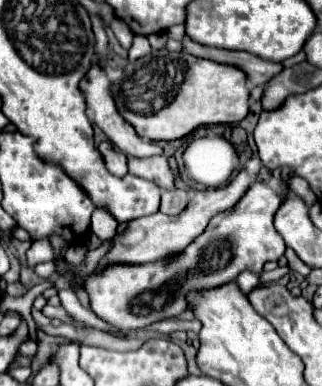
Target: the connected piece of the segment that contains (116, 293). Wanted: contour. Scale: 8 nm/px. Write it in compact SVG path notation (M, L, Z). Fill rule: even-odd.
M256 181L248 193L228 211L212 217L210 225L202 235L198 235L180 255L172 257L168 263L166 259L160 259L156 263L146 263L144 267L112 267L112 271L104 271L100 279L86 279L84 289L90 299L90 309L106 323L114 325L120 331L138 331L144 329L156 321L170 319L180 315L182 311L188 309L186 303L186 293L196 291L196 289L212 289L218 285L224 285L228 281L234 281L242 271L262 271L262 265L266 261L278 261L284 255L284 239L282 235L274 229L274 215L280 207L282 199L280 195L270 189L266 183Z

